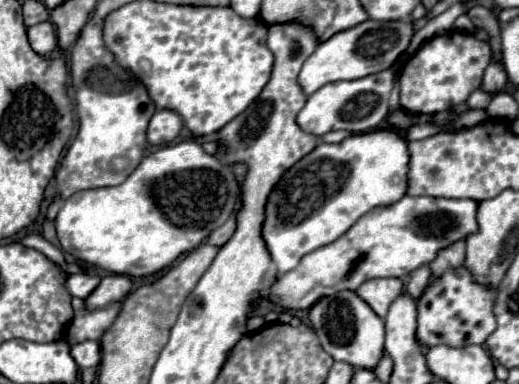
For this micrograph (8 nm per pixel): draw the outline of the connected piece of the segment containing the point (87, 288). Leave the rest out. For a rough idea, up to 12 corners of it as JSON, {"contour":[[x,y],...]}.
{"contour":[[72,273],[64,281],[68,293],[80,299],[94,291],[100,277]]}

